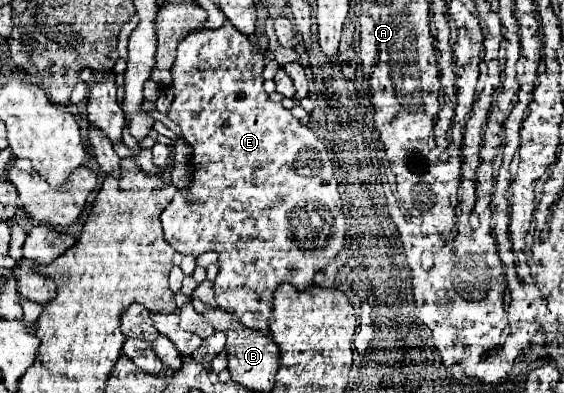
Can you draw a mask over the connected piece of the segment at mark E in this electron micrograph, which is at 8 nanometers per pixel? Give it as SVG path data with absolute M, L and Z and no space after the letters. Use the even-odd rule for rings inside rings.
M229 21L217 31L203 29L201 33L191 33L179 43L173 65L175 99L167 117L181 127L185 141L193 149L189 163L195 171L189 195L195 203L189 205L177 193L161 213L161 223L165 241L177 253L193 257L209 249L219 253L221 271L215 279L217 305L233 313L249 329L269 335L267 323L273 291L282 283L295 285L299 291L313 283L313 275L333 259L337 249L343 249L341 237L345 245L345 211L341 209L341 197L337 197L341 177L335 171L335 159L307 125L301 125L283 105L269 101L263 89L263 67L259 49ZM303 233L325 233L325 237L309 253L303 245Z

